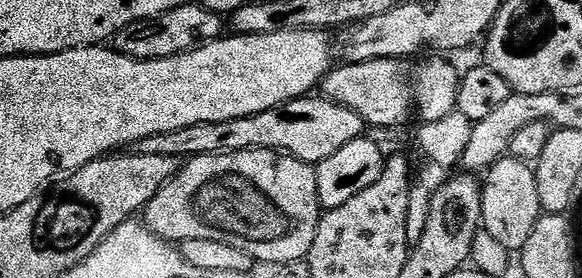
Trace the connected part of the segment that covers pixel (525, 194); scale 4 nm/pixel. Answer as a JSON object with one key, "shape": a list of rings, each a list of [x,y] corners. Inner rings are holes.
{"shape":[[[510,155],[498,161],[487,169],[486,175],[482,180],[482,228],[483,231],[489,232],[497,242],[502,242],[508,251],[516,254],[521,248],[526,246],[530,234],[534,234],[534,226],[540,221],[542,209],[538,202],[538,182],[536,181],[536,170],[533,165],[515,160]]]}

